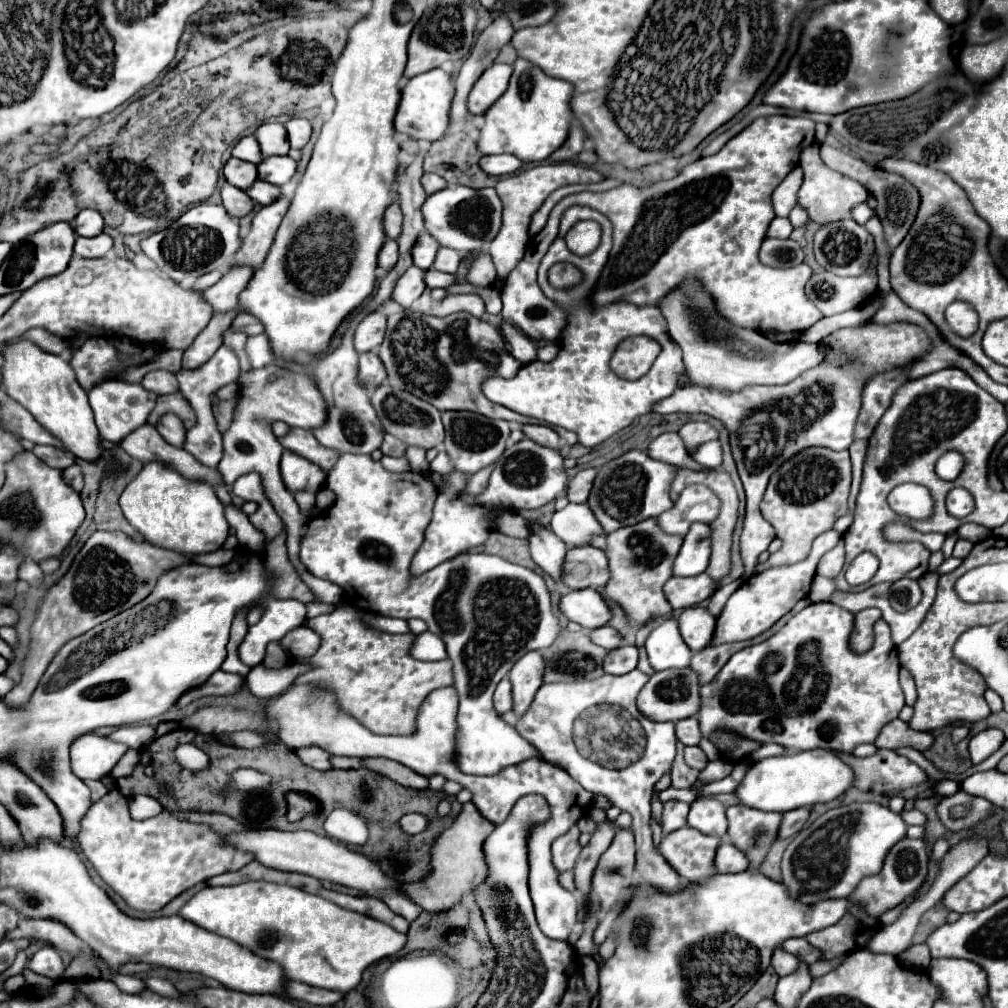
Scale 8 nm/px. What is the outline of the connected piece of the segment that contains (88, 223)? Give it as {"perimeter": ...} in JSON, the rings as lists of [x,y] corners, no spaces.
{"perimeter":[[[80,210],[72,222],[78,236],[98,236],[104,230],[104,218],[96,210]]]}

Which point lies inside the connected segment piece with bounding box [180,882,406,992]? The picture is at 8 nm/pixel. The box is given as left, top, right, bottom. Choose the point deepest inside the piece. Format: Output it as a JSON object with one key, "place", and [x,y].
{"place":[318,943]}

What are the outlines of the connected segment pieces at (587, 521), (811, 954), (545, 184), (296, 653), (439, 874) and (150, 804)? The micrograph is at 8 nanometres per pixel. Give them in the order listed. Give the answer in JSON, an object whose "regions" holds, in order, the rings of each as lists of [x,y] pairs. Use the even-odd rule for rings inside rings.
{"regions":[[[[568,504],[552,518],[552,532],[568,546],[590,546],[592,538],[604,534],[600,522],[588,504]]],[[[790,938],[790,940],[786,940],[786,942],[782,944],[782,950],[784,950],[784,952],[790,952],[790,954],[794,954],[794,956],[798,956],[800,960],[804,960],[804,962],[808,962],[808,964],[820,960],[820,952],[818,952],[816,948],[812,948],[804,938]]],[[[550,164],[550,166],[536,166],[530,170],[524,170],[520,174],[512,174],[504,180],[500,180],[494,188],[504,204],[504,216],[502,216],[502,230],[498,232],[498,236],[494,238],[494,242],[488,248],[488,254],[492,256],[492,262],[496,266],[498,278],[504,280],[506,274],[510,274],[510,270],[514,270],[514,266],[520,262],[526,244],[530,240],[528,236],[528,226],[532,220],[532,214],[544,204],[544,200],[548,198],[548,194],[552,194],[554,190],[568,186],[568,184],[590,184],[590,182],[602,182],[606,176],[600,174],[598,170],[590,168],[590,166],[580,166],[580,164]]],[[[300,626],[284,636],[282,648],[286,650],[288,658],[308,658],[320,648],[320,640],[322,638],[316,632]]],[[[472,802],[464,804],[454,824],[438,836],[438,842],[434,842],[430,878],[406,884],[406,894],[414,898],[414,902],[418,902],[418,906],[428,912],[442,912],[454,908],[466,892],[476,890],[488,878],[488,864],[482,848],[492,830],[494,824],[482,818],[482,814]]],[[[134,796],[130,798],[130,816],[134,820],[146,820],[146,818],[154,818],[162,812],[162,806],[156,798],[152,796]]]]}

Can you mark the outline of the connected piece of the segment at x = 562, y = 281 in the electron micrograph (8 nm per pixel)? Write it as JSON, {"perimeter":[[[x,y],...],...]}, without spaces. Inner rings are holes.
{"perimeter":[[[569,263],[555,264],[548,273],[548,280],[555,288],[571,288],[574,282],[580,282],[580,278],[582,274],[578,274],[578,270]]]}

